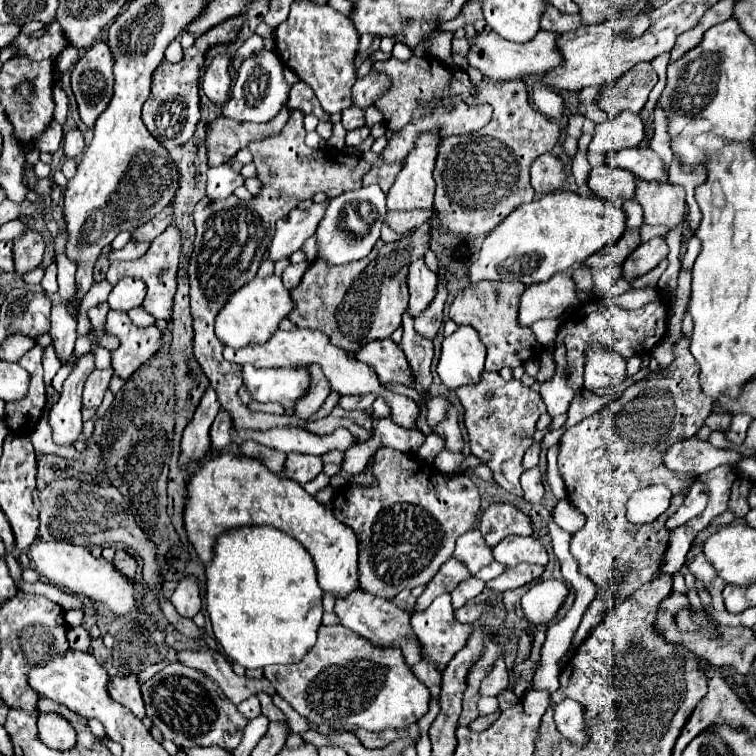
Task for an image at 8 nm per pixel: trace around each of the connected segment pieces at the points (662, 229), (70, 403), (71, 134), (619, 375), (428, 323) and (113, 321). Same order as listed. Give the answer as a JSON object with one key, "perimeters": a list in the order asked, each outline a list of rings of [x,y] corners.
{"perimeters":[[[[643,224],[641,226],[643,230],[641,230],[641,240],[645,242],[645,240],[651,240],[651,238],[655,238],[655,236],[665,236],[671,228],[669,226],[647,226],[647,224]]],[[[89,350],[85,356],[77,358],[75,370],[67,376],[67,380],[63,384],[63,392],[59,396],[59,402],[53,406],[53,410],[49,414],[55,444],[71,446],[81,432],[81,424],[83,424],[81,392],[83,392],[83,384],[89,378],[91,370],[95,370],[93,350]]],[[[77,128],[73,130],[67,130],[65,136],[63,136],[63,154],[67,158],[79,158],[83,154],[83,136]]],[[[591,346],[585,360],[585,388],[605,388],[617,386],[625,380],[625,358],[617,356],[601,346]]],[[[439,282],[435,300],[429,304],[429,308],[425,310],[425,314],[417,316],[417,320],[415,320],[415,330],[423,338],[433,340],[435,334],[439,332],[439,326],[443,322],[443,304],[445,304],[445,298],[447,298],[447,290],[445,290],[443,282]]],[[[109,310],[105,331],[121,340],[121,346],[111,354],[111,365],[115,374],[124,379],[143,364],[143,356],[153,356],[163,343],[162,333],[156,326],[139,328],[121,310]]]]}

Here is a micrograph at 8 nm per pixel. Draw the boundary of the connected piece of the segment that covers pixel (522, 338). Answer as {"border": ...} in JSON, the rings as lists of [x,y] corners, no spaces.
{"border":[[[477,282],[473,286],[463,288],[449,310],[449,316],[457,322],[457,324],[467,324],[473,326],[479,336],[481,342],[487,348],[487,362],[485,368],[499,372],[503,366],[515,368],[515,366],[523,366],[525,360],[533,358],[533,354],[541,352],[541,344],[537,342],[535,334],[529,328],[519,326],[517,322],[517,306],[519,306],[519,298],[525,290],[525,284],[521,282]]]}

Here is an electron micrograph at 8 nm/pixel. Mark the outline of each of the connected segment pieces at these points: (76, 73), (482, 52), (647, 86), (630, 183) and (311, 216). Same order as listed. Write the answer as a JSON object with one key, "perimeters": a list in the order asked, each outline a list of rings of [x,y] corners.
{"perimeters":[[[[97,42],[71,68],[71,88],[81,122],[87,128],[93,128],[113,96],[113,64],[115,60],[107,44]]],[[[489,30],[489,32],[477,32],[475,38],[469,42],[467,60],[471,66],[479,68],[483,72],[483,76],[487,76],[489,80],[507,82],[507,80],[519,78],[521,74],[541,76],[541,74],[557,68],[561,62],[561,54],[557,52],[555,34],[551,30],[541,30],[531,42],[525,42],[525,44],[509,42],[509,40],[505,40],[499,34]]],[[[639,62],[637,66],[627,70],[615,84],[599,92],[597,106],[607,114],[607,118],[615,118],[625,110],[639,114],[657,80],[659,78],[651,62]]],[[[605,162],[597,168],[591,168],[587,186],[595,196],[611,200],[615,206],[621,206],[623,200],[635,196],[635,176],[629,174],[629,170],[617,170],[617,166],[605,166]]],[[[329,200],[321,202],[321,204],[313,204],[309,210],[291,210],[285,218],[281,218],[277,222],[277,232],[271,244],[271,258],[279,260],[279,258],[287,258],[291,256],[295,250],[301,248],[301,244],[315,234],[325,208],[327,208]]]]}

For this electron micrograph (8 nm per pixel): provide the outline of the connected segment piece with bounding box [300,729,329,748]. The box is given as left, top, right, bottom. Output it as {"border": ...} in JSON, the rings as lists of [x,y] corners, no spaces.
{"border":[[[309,729],[307,732],[300,734],[300,736],[305,742],[315,744],[317,748],[319,748],[319,746],[327,746],[327,744],[329,744],[329,738],[327,738],[327,736],[323,736],[321,732],[314,729]]]}

